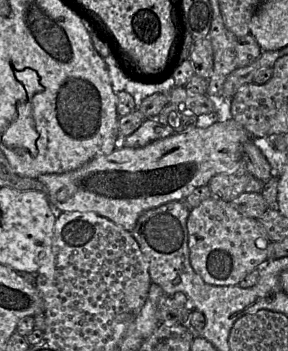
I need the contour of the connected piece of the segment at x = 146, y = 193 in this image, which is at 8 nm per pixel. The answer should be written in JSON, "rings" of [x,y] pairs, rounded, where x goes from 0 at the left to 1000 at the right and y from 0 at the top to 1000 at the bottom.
{"rings":[[[816,342],[691,365],[646,368],[500,419],[403,422],[375,442],[340,442],[281,476],[212,496],[146,496],[128,513],[163,536],[170,578],[212,604],[326,604],[455,661],[500,604],[594,573],[635,573],[681,536],[712,530],[760,493],[819,479],[837,456],[840,413],[875,396]]]}

